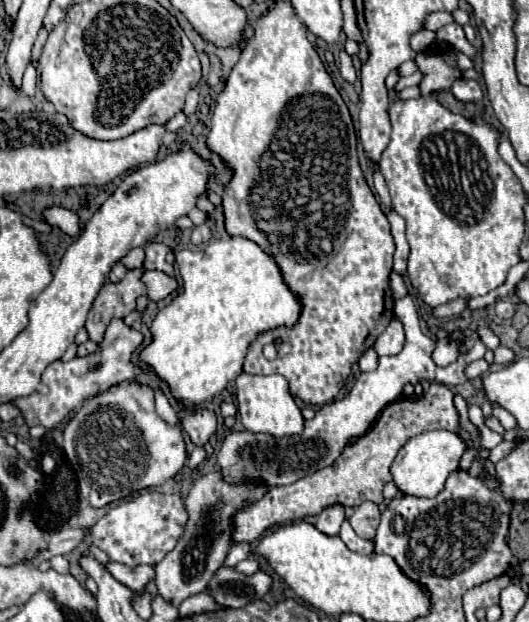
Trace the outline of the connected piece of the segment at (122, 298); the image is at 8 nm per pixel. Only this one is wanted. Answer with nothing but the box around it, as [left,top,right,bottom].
[85,271,145,343]

